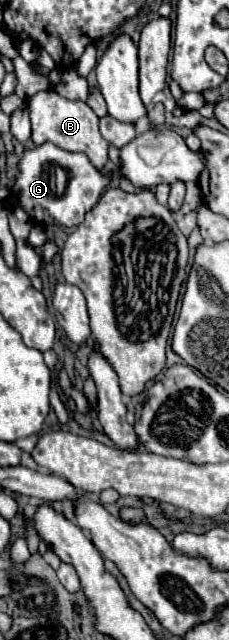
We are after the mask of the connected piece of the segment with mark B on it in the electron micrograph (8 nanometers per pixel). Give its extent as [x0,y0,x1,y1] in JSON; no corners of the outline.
[26,91,108,169]

